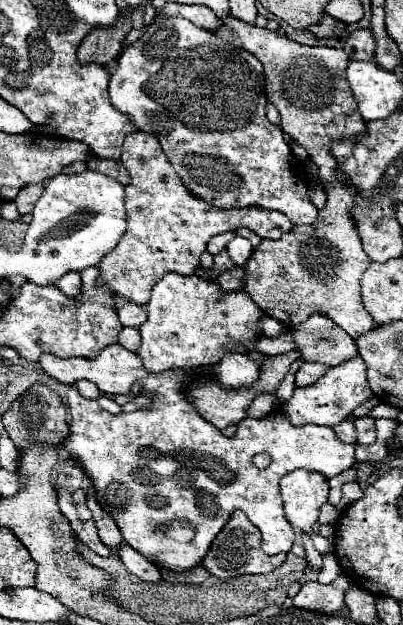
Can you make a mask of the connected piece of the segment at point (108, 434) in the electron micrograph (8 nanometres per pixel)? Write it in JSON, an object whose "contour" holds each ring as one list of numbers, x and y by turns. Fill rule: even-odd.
{"contour":[[228,354,216,366,202,366,194,370,170,370,162,374,150,374,146,380,146,396,154,398,150,408,142,408,138,412,120,412,110,414,98,406,98,400,84,398,76,386,68,390,68,410,70,410,70,434,64,440,62,448,66,454,78,462,78,466,86,472,90,482,94,484,98,504,110,512,114,522,118,524,124,540,144,554,150,562,172,568,172,570,188,570,200,564,206,556,208,546,230,520,234,510,242,510,250,522,258,526,262,532,262,550,266,554,290,552,294,544,294,528,286,520,282,510,282,500,278,498,278,482,290,470,306,468,308,472,318,472,328,480,336,474,348,470,355,462,356,444,342,444,334,430,322,426,294,426,282,412,272,412,260,420,242,420,238,424,238,432,232,438,226,438,218,428,206,422,194,402,186,396,186,388,198,376,212,376,226,390,250,388,260,378,260,364,254,362,248,354],[258,452,266,452,272,458,270,468,258,470,252,458]]}

